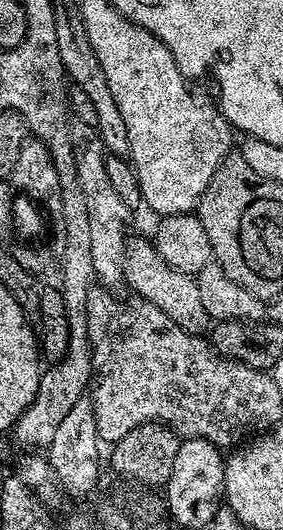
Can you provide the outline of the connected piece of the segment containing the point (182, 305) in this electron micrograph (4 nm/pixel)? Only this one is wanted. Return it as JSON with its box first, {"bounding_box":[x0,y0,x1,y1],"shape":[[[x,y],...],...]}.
{"bounding_box":[124,237,207,333],"shape":[[[145,237],[130,238],[125,245],[125,278],[124,282],[129,283],[129,287],[141,299],[146,299],[148,306],[154,311],[163,313],[173,324],[184,331],[192,331],[194,333],[204,332],[205,323],[207,324],[207,316],[203,309],[203,301],[199,297],[199,289],[196,282],[186,281],[178,271],[172,269],[163,261],[158,253],[157,248],[153,246],[152,242]]]}

